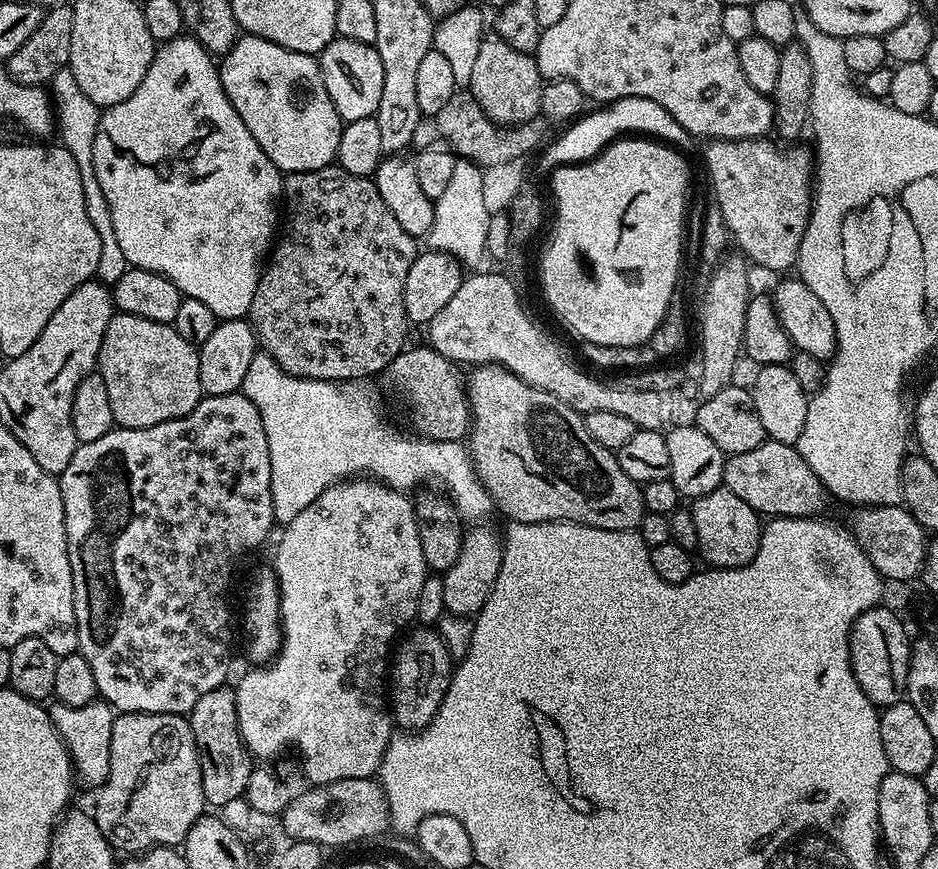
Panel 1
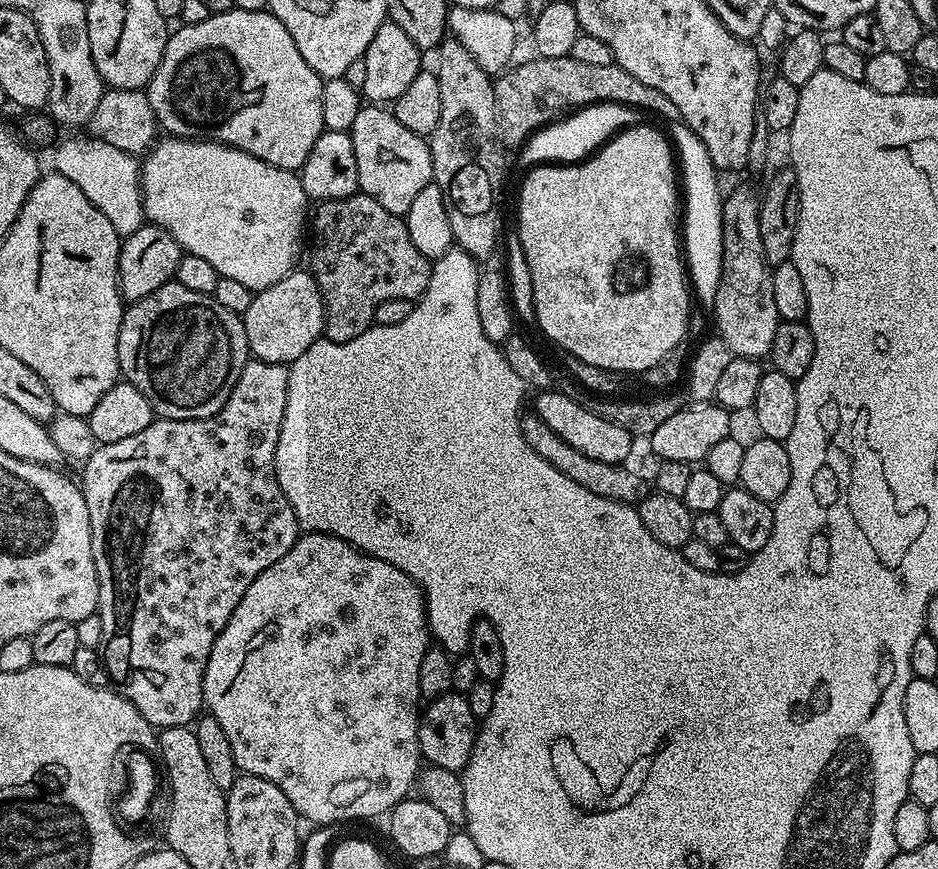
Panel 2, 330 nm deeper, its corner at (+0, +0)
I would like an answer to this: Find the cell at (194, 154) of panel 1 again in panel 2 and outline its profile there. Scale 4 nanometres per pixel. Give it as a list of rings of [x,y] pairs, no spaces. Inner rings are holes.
[[[165,135],[163,138],[157,139],[151,151],[143,157],[140,187],[144,189],[145,217],[159,228],[165,228],[185,253],[198,254],[198,258],[206,258],[206,262],[210,262],[210,266],[214,266],[214,270],[218,270],[220,277],[235,278],[236,281],[242,282],[242,286],[259,290],[274,286],[274,282],[286,278],[288,273],[297,267],[296,255],[300,252],[300,243],[303,240],[305,243],[306,225],[310,220],[310,201],[299,175],[293,169],[270,166],[270,162],[262,162],[258,158],[254,158],[254,154],[246,154],[234,146],[220,144],[216,140],[185,140],[183,136]]]

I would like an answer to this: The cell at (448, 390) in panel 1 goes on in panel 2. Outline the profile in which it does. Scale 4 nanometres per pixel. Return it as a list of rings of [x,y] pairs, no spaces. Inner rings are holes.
[[[535,414],[525,415],[520,422],[520,429],[524,431],[524,437],[529,446],[534,450],[534,454],[539,454],[541,458],[546,458],[554,470],[562,470],[566,478],[578,482],[578,486],[590,490],[590,494],[598,494],[598,498],[610,498],[610,502],[622,502],[633,506],[639,505],[645,496],[649,495],[650,484],[643,480],[634,469],[628,468],[627,463],[611,464],[610,462],[597,462],[594,458],[586,458],[586,454],[581,454],[574,450],[574,446],[562,442],[546,422],[542,422]]]

